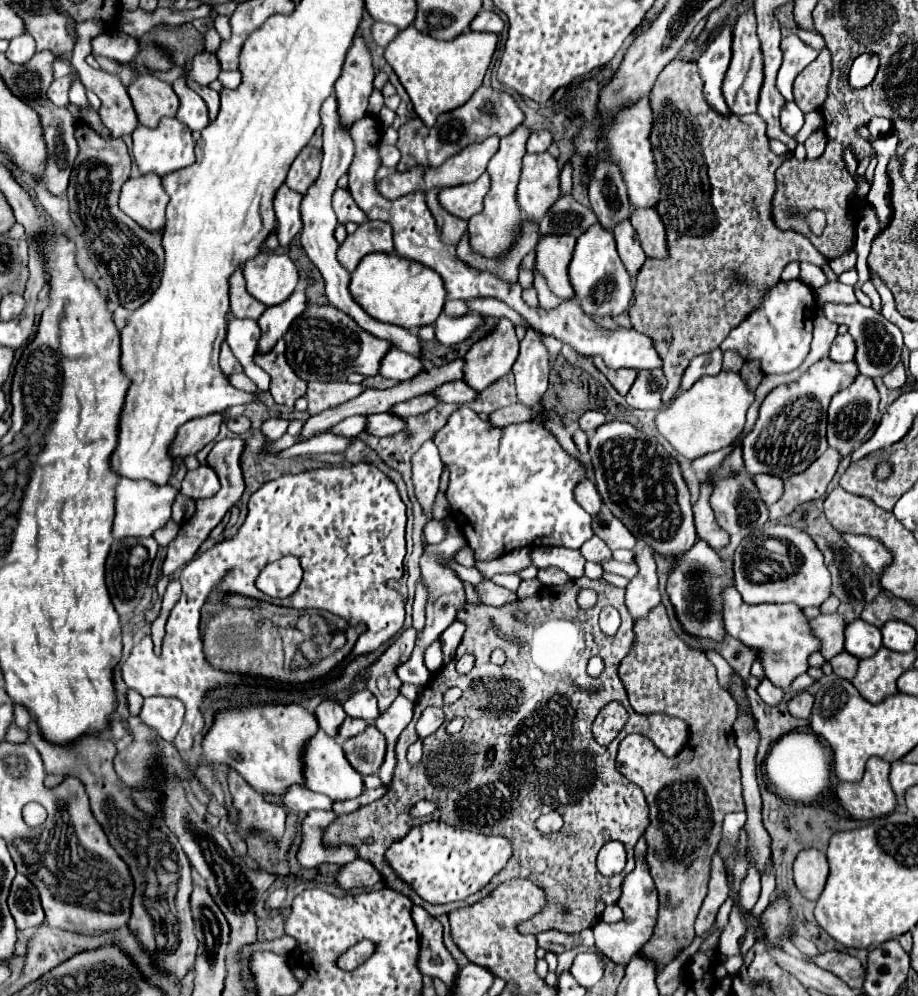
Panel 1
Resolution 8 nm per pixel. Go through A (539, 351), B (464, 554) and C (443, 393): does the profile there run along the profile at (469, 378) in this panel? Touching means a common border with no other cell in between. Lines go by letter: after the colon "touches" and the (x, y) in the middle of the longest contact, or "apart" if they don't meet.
A: touches (516, 358)
B: apart
C: touches (469, 386)

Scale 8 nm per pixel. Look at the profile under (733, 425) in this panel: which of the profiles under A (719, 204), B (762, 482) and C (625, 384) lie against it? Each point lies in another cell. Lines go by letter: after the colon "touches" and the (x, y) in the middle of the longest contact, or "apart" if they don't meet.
A: touches (671, 401)
B: apart
C: apart

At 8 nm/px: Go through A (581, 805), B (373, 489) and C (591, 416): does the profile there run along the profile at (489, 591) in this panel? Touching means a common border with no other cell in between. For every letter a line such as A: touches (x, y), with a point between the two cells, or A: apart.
A: touches (499, 605)
B: apart
C: apart

